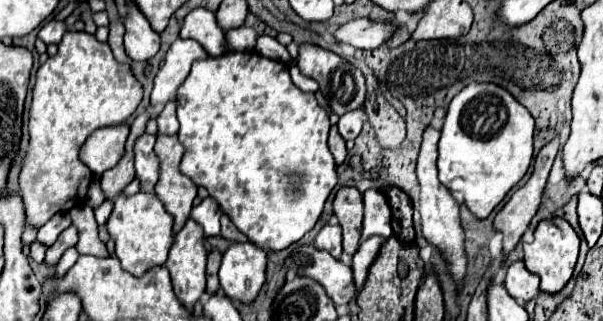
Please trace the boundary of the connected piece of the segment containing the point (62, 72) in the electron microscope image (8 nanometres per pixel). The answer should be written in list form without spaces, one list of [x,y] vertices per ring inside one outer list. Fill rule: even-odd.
[[[67,32],[63,36],[59,52],[35,76],[29,110],[29,148],[19,174],[27,226],[41,228],[53,214],[69,212],[85,202],[93,174],[79,160],[79,148],[97,128],[125,122],[141,98],[143,88],[133,76],[131,66],[119,64],[109,44],[97,42],[87,32]]]

